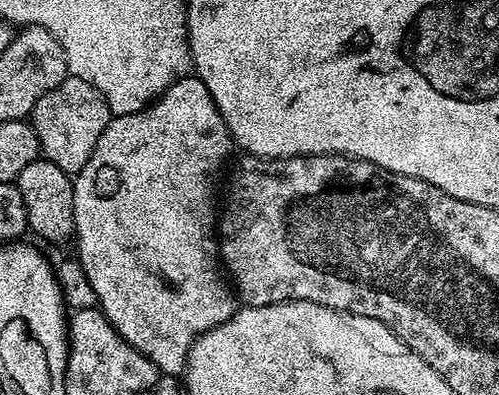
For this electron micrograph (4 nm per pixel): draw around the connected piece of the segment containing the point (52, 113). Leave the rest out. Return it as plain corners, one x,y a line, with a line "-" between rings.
66,76
51,92
39,96
31,115
31,125
41,145
41,154
48,162
63,168
63,172
76,176
91,160
91,152
95,144
99,144
99,136
103,136
103,128
107,128
110,120
109,105
103,96
87,80
79,80

